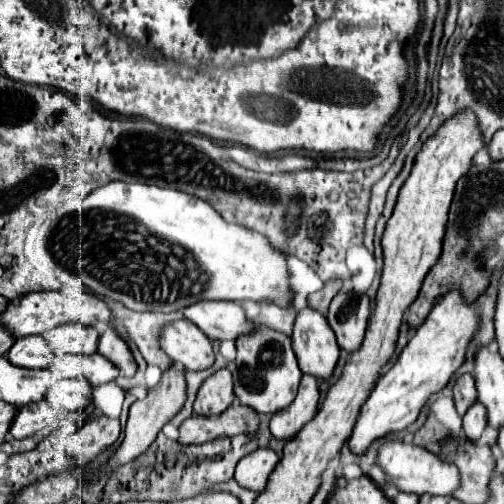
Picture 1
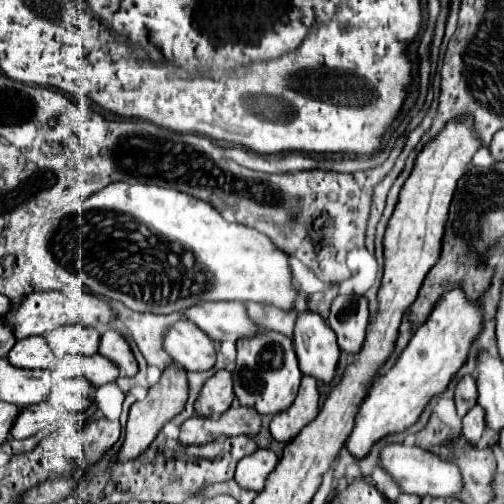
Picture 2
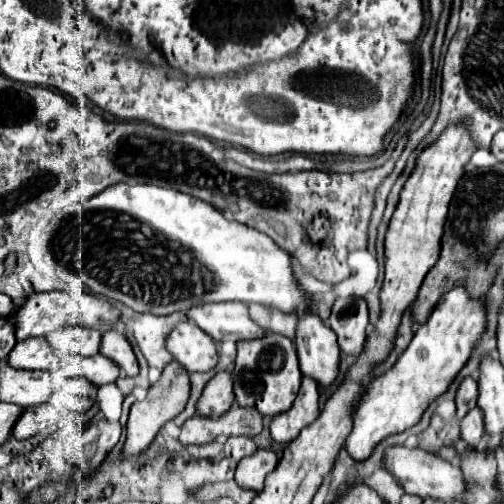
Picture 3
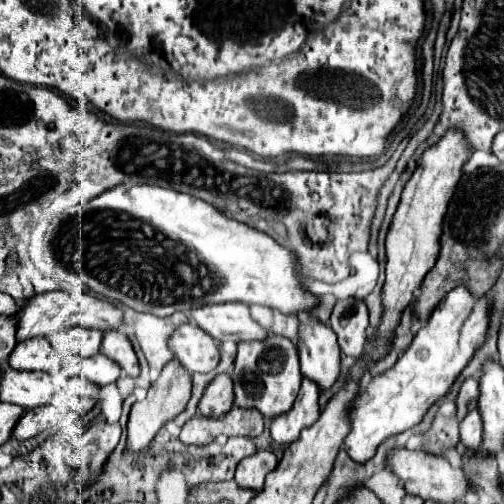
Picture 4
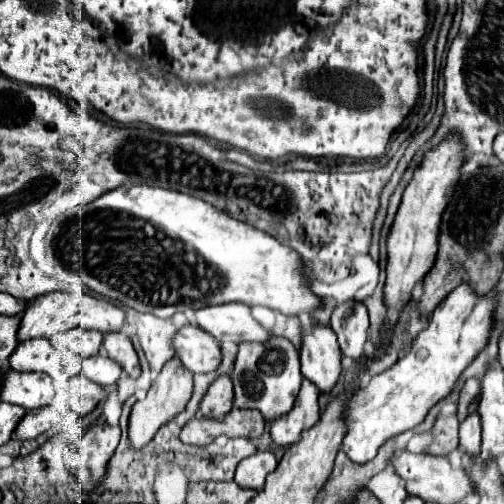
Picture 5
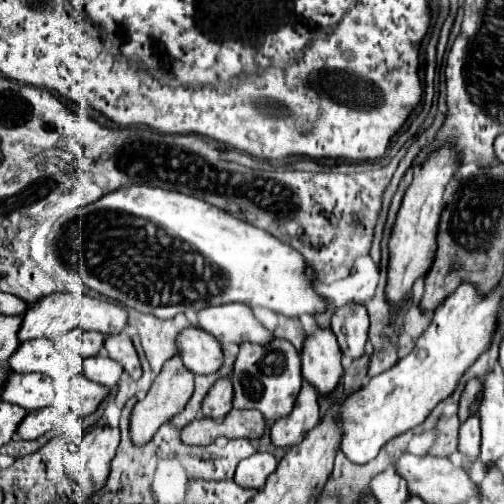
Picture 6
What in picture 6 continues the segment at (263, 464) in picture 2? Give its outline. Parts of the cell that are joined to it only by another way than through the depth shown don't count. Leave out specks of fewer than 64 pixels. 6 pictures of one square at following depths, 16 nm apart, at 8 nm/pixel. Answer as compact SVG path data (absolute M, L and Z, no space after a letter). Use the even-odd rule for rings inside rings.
M256 452L254 456L242 460L236 468L234 480L242 488L256 488L260 490L266 478L276 470L276 460L268 452Z

